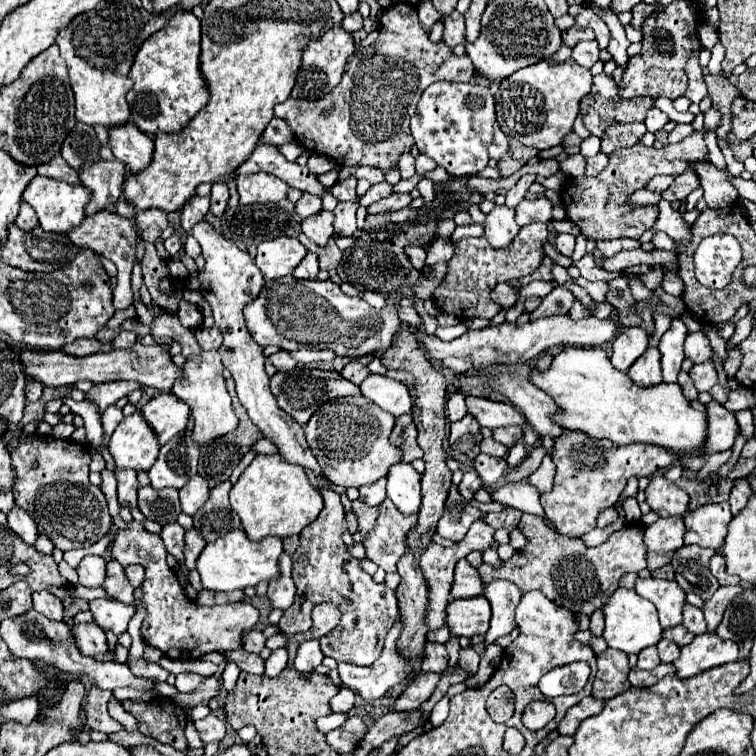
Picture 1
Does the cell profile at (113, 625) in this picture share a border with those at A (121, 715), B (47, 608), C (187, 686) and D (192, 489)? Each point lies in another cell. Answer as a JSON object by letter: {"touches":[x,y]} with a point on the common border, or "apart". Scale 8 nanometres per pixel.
{"A":"apart","B":"apart","C":"apart","D":"apart"}

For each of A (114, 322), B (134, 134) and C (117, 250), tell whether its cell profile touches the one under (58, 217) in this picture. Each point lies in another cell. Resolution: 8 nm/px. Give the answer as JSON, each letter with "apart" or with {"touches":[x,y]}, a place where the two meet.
{"A":"apart","B":"apart","C":{"touches":[75,226]}}

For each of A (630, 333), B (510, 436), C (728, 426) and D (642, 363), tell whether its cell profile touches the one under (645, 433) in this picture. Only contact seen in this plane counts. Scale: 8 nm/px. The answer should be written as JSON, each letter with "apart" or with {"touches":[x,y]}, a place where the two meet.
{"A":{"touches":[614,366]},"B":"apart","C":{"touches":[705,433]},"D":{"touches":[641,386]}}

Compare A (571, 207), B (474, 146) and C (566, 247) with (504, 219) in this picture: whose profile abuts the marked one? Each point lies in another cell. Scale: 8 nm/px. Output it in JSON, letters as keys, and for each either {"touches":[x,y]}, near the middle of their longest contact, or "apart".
{"A":"apart","B":"apart","C":"apart"}

